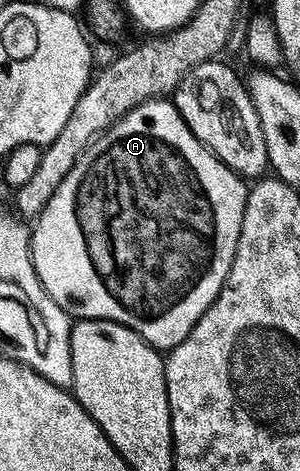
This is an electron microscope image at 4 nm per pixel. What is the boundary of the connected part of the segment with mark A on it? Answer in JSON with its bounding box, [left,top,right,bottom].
[31,98,248,349]

